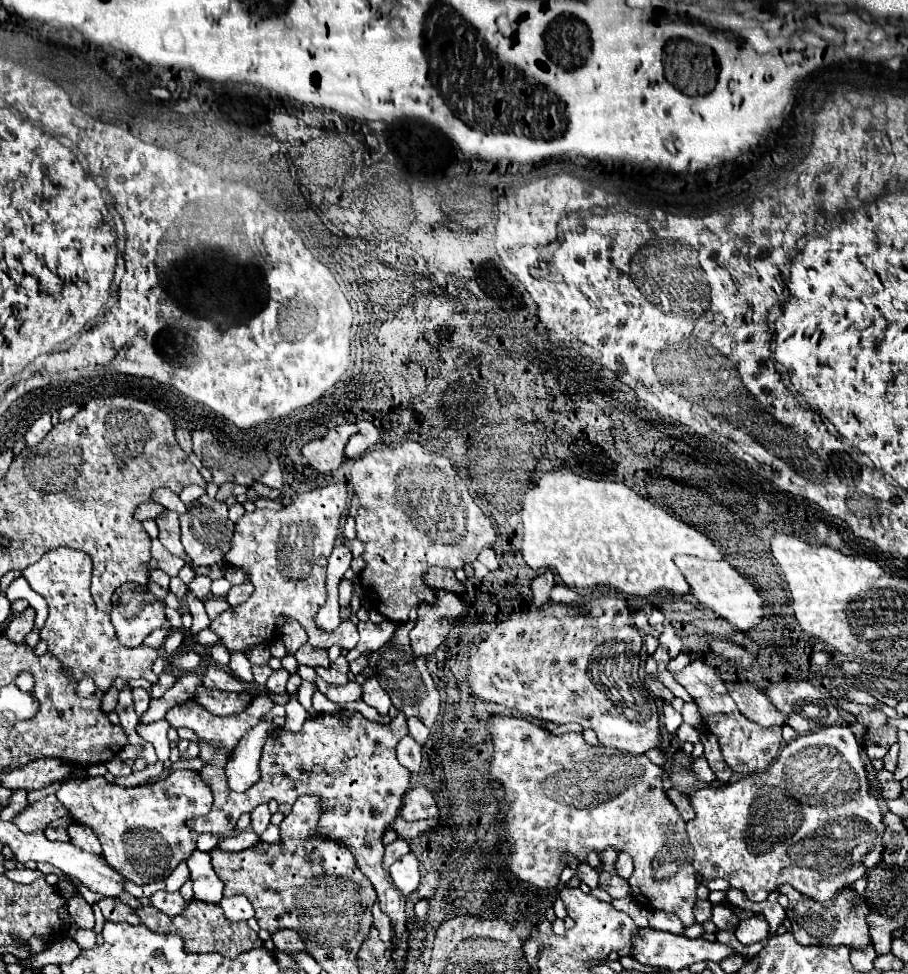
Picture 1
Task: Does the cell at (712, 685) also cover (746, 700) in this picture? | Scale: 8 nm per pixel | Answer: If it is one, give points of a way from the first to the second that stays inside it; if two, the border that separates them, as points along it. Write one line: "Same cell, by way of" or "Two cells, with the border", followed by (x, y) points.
Two cells, with the border (727, 684), (729, 694), (733, 697), (735, 704), (737, 704), (739, 712), (747, 720), (760, 724), (762, 727), (782, 726)

